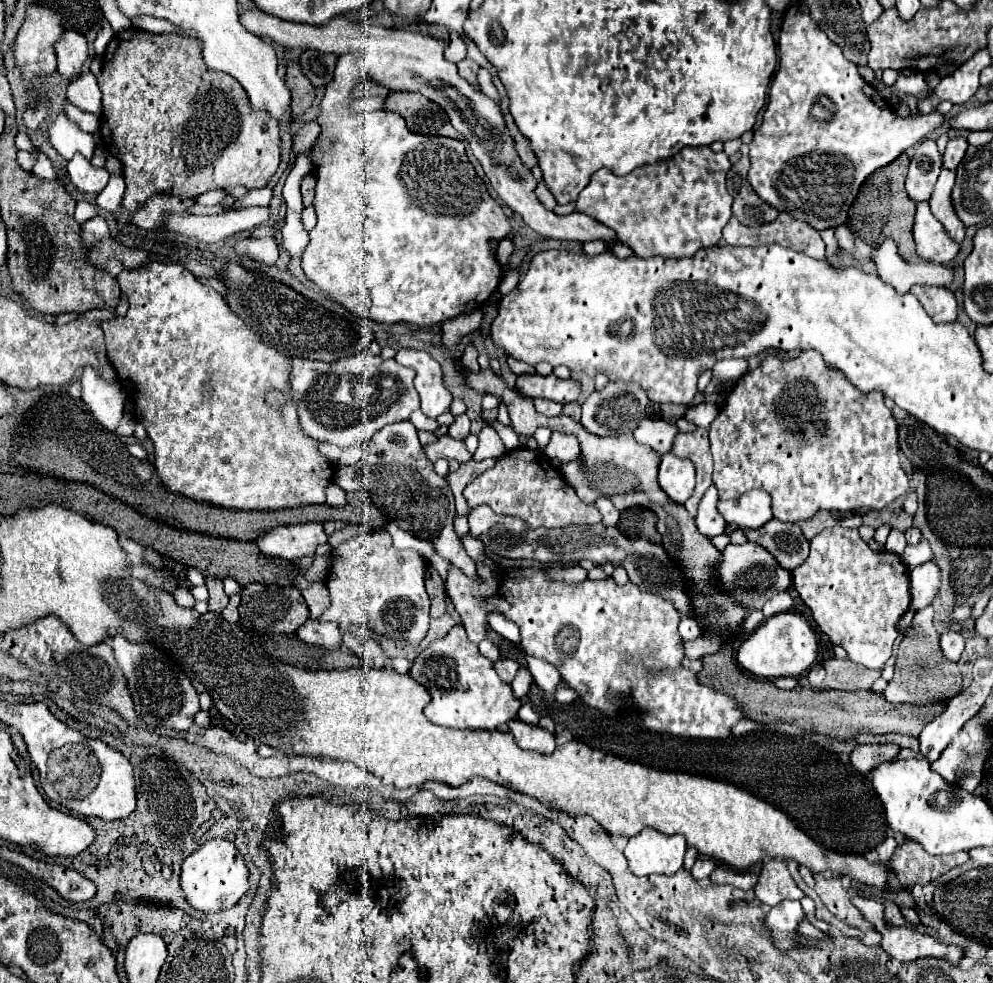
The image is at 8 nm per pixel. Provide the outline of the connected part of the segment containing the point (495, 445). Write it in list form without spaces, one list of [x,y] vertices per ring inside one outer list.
[[[488,425],[482,429],[482,433],[478,435],[478,439],[480,439],[480,445],[478,445],[478,451],[474,453],[476,461],[482,461],[486,457],[498,459],[498,457],[502,457],[506,453],[506,447],[500,441],[498,433],[492,427],[488,427]]]

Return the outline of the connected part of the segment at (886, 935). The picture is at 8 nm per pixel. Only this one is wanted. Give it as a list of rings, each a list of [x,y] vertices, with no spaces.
[[[880,925],[878,931],[882,933],[882,949],[898,961],[914,961],[918,957],[942,957],[950,963],[958,963],[964,957],[964,949],[960,945],[940,943],[934,935],[920,933],[906,925]]]

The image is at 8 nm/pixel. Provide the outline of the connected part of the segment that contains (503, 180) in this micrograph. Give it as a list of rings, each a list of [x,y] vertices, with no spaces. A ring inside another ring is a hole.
[[[252,9],[246,13],[240,13],[240,19],[250,33],[258,37],[268,37],[292,49],[318,49],[320,53],[334,53],[334,55],[354,51],[360,57],[360,69],[366,71],[376,83],[386,85],[390,91],[414,91],[438,103],[448,113],[452,127],[460,131],[470,143],[470,149],[474,157],[480,161],[494,191],[502,197],[502,201],[514,213],[522,215],[526,225],[530,225],[538,235],[550,237],[550,239],[580,241],[580,243],[594,241],[594,239],[600,239],[600,241],[616,239],[614,229],[608,229],[606,225],[598,223],[588,215],[572,213],[572,215],[560,217],[554,211],[548,211],[540,203],[540,199],[534,193],[538,181],[532,177],[532,171],[524,167],[522,159],[518,157],[518,151],[514,149],[514,139],[502,119],[498,105],[484,93],[478,93],[466,79],[458,75],[456,65],[444,59],[444,49],[446,49],[444,41],[438,41],[430,35],[422,35],[418,31],[386,29],[380,25],[360,25],[360,23],[348,21],[346,17],[334,17],[322,27],[316,27],[306,23],[284,21],[268,13],[262,13],[260,9]]]

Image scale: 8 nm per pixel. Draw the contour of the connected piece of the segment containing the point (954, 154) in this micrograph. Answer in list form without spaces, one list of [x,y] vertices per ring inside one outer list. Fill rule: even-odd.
[[[954,137],[954,139],[950,139],[950,141],[948,141],[948,147],[946,147],[944,155],[942,155],[942,165],[944,165],[946,169],[950,169],[950,171],[956,171],[956,167],[960,165],[966,149],[968,149],[968,143],[966,143],[964,137]]]

